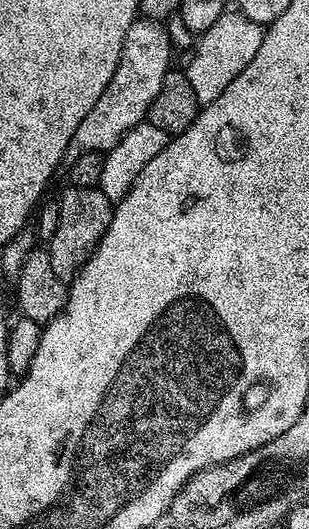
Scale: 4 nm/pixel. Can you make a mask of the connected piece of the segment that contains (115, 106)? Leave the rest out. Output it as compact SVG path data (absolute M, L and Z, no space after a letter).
M136 18L125 34L125 46L121 58L117 62L117 70L113 70L113 78L109 78L109 86L105 86L105 94L97 98L97 103L85 118L81 118L81 126L77 126L77 134L67 147L67 156L74 158L90 152L106 153L129 130L147 120L147 112L153 106L153 98L161 91L161 82L165 82L167 73L172 71L171 36L163 29L164 25L150 18Z

